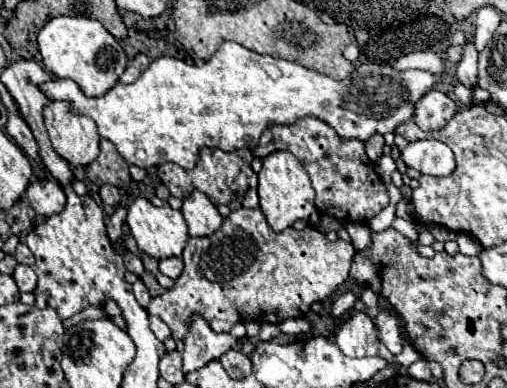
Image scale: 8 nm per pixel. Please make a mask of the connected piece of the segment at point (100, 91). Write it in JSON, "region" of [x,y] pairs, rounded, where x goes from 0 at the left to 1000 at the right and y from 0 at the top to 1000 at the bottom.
{"region":[[[108,44],[73,90],[85,168],[108,198],[144,204],[168,245],[207,245],[243,193],[250,147],[231,101],[203,70],[199,54],[176,44]]]}

